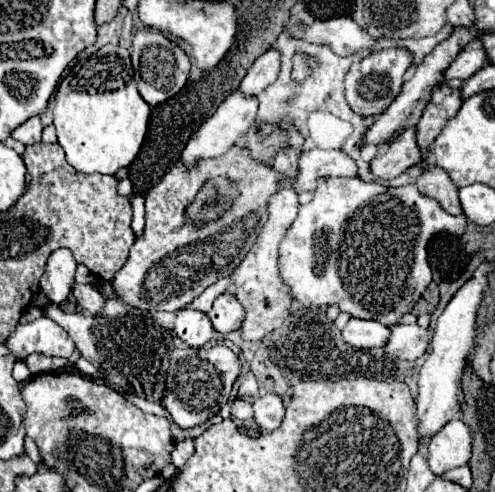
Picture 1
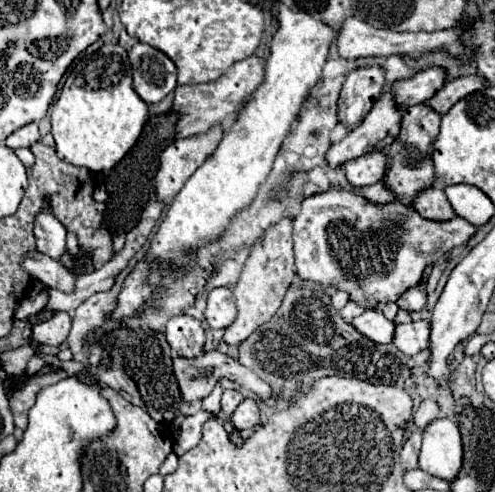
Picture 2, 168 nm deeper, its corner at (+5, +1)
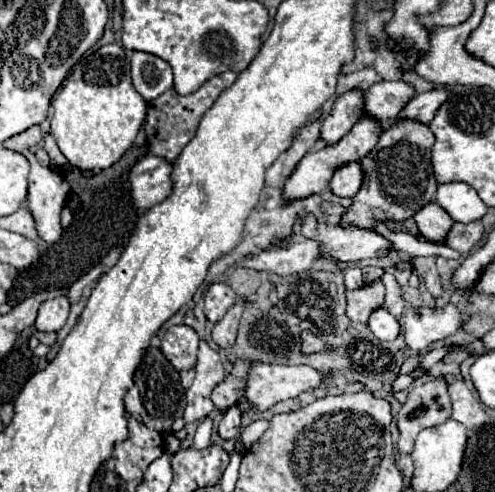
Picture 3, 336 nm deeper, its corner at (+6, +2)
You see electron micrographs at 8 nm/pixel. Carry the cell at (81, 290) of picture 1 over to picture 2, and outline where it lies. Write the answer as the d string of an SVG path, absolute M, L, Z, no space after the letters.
M31 251L23 257L21 267L35 279L39 279L47 287L55 287L61 291L73 291L75 275L67 271L61 261L55 261L39 251Z

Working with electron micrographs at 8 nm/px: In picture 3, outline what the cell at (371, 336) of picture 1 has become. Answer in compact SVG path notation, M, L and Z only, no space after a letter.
M378 308L368 318L368 328L378 340L396 340L400 334L398 320L384 308Z

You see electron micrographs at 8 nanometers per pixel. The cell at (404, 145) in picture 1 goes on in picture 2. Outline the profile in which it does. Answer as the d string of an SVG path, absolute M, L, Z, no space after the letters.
M373 151L373 153L367 153L363 157L347 161L347 165L343 165L347 181L357 189L383 181L385 159L387 159L387 155L383 151Z

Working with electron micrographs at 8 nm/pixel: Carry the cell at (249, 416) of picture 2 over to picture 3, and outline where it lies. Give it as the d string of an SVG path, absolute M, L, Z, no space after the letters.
M238 406L228 408L228 412L220 422L220 436L226 440L234 438L240 432L240 422L242 422L242 410Z

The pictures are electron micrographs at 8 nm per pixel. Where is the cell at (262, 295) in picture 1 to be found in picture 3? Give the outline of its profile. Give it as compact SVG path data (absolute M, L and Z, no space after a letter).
M238 300L230 310L228 314L212 328L212 340L220 346L220 348L228 348L236 342L236 332L238 332L238 324L240 324L240 318L242 318L242 312L246 308L246 302Z

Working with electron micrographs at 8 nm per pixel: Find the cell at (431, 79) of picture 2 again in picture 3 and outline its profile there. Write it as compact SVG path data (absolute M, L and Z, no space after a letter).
M404 80L378 82L366 92L364 116L374 116L382 122L384 128L388 128L398 118L400 110L412 100L414 94L414 86Z

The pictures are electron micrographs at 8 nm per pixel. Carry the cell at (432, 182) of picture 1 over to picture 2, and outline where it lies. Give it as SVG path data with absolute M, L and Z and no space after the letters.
M429 187L421 191L413 207L423 219L431 219L431 221L449 221L455 217L443 189L437 189L437 187Z

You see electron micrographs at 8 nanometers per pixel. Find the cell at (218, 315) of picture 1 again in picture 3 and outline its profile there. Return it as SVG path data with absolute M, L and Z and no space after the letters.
M216 282L208 288L206 292L206 304L204 304L204 314L206 318L216 324L224 318L224 314L228 312L228 308L238 300L238 296L234 294L234 290L224 284L224 282Z

